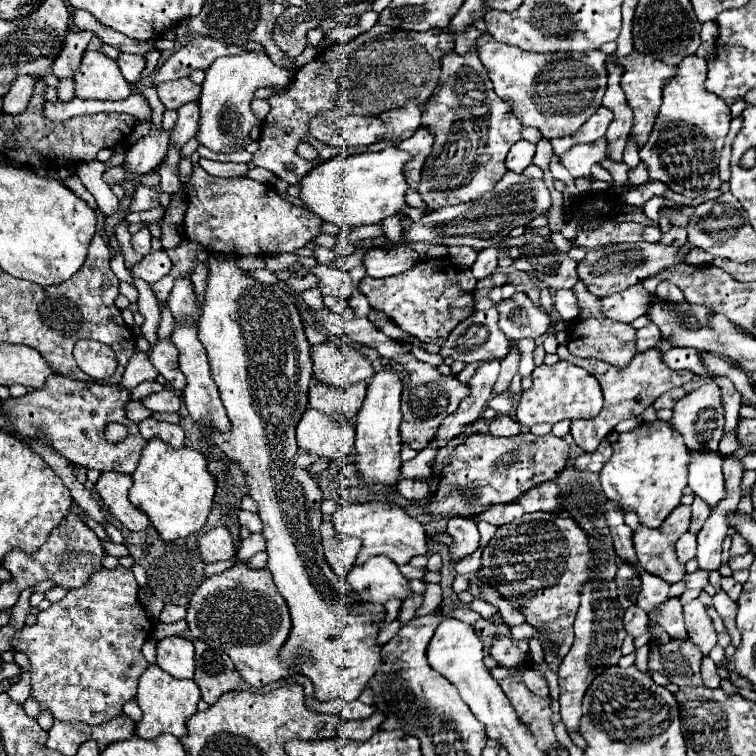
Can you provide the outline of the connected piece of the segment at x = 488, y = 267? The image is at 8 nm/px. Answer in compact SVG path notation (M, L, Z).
M492 246L492 248L486 248L486 250L478 252L478 258L472 264L472 268L470 268L474 278L480 280L480 278L490 276L496 270L496 266L498 266L496 260L498 260L498 246Z

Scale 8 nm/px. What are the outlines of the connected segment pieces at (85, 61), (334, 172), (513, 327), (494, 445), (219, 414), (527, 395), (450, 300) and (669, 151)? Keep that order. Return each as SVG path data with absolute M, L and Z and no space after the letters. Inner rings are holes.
M86 50L82 56L82 64L78 72L74 72L74 94L84 100L124 100L130 96L130 84L118 70L116 60L106 58L98 50Z
M388 146L380 152L364 152L354 156L334 156L316 168L310 170L300 180L300 200L304 206L314 212L320 220L332 222L342 230L350 230L364 224L378 224L396 212L404 212L413 221L417 222L424 214L431 212L416 209L406 204L404 194L408 190L404 178L404 164L410 160L408 152L398 150L396 146Z
M516 292L512 298L502 300L498 304L500 312L500 330L510 340L532 338L538 340L540 336L548 334L554 320L546 310L536 308L536 304L522 292Z
M470 434L462 444L458 444L450 456L444 460L444 468L438 480L436 492L430 496L430 502L424 506L424 512L436 518L450 518L450 516L478 516L482 510L490 508L492 504L512 504L530 488L558 478L564 464L568 460L568 444L554 434L534 436L534 434L518 434L512 438L496 438L490 434Z
M174 322L174 330L172 330L172 336L170 336L170 340L174 342L174 346L178 348L180 370L186 376L186 382L188 382L188 386L184 390L184 404L186 404L190 416L196 422L200 422L200 424L214 424L220 432L228 432L230 420L228 420L228 416L224 412L224 406L220 402L218 386L212 380L210 364L208 364L208 358L206 358L206 348L198 340L196 330L198 328L194 328L194 324L178 324L178 322Z
M558 362L554 366L538 366L532 372L532 388L522 392L520 402L516 406L516 418L524 426L534 426L540 422L556 424L560 420L576 420L576 418L594 418L602 410L602 390L594 376L590 376L586 370L570 364L570 362Z
M447 257L422 259L410 270L388 278L364 276L360 282L360 292L368 298L370 308L382 310L402 330L410 332L424 344L442 346L448 338L448 332L474 312L472 294L460 288L458 270L454 268L454 264L448 264ZM460 298L464 298L464 304L460 302Z
M696 54L686 56L676 66L676 74L664 84L662 108L656 116L654 130L640 148L640 158L650 178L686 198L698 198L722 184L718 178L718 160L732 118L730 108L718 96L704 90L702 82L706 80L706 72L706 58Z

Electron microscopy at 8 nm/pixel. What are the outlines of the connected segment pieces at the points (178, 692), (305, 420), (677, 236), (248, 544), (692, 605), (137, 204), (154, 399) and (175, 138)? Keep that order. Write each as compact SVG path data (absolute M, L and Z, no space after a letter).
M152 664L140 678L136 702L142 710L142 720L136 726L136 734L142 738L156 738L164 732L174 734L176 738L182 738L186 730L186 720L196 714L196 704L200 700L200 688L194 680L180 680L164 672L160 666Z
M310 408L296 426L298 448L328 460L346 458L354 450L352 424L338 424L326 414Z
M672 226L662 238L660 238L660 244L674 244L676 248L680 248L682 244L686 244L688 238L686 238L686 230L684 228L676 228Z
M252 534L250 538L242 540L238 558L246 562L246 560L250 560L256 552L260 552L260 550L264 550L264 548L266 548L266 544L264 544L264 536L262 536L262 534Z
M696 598L684 606L684 620L690 640L702 650L704 656L716 646L716 630L712 618L706 614L706 606Z
M138 184L136 196L134 196L134 202L132 202L132 210L142 212L142 210L154 210L158 206L160 206L160 202L158 202L156 190L150 190L150 188Z
M162 390L144 398L142 404L154 412L178 412L182 400L172 390Z
M198 102L178 108L178 120L170 138L178 148L182 148L190 138L194 138L194 132L198 132Z

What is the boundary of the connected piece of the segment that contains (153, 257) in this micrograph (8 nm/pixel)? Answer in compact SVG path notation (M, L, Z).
M158 250L158 252L154 252L154 254L144 256L142 262L132 268L132 274L134 274L136 278L146 280L148 284L154 284L154 282L158 282L160 278L164 278L170 270L172 270L172 260L168 258L166 250Z

